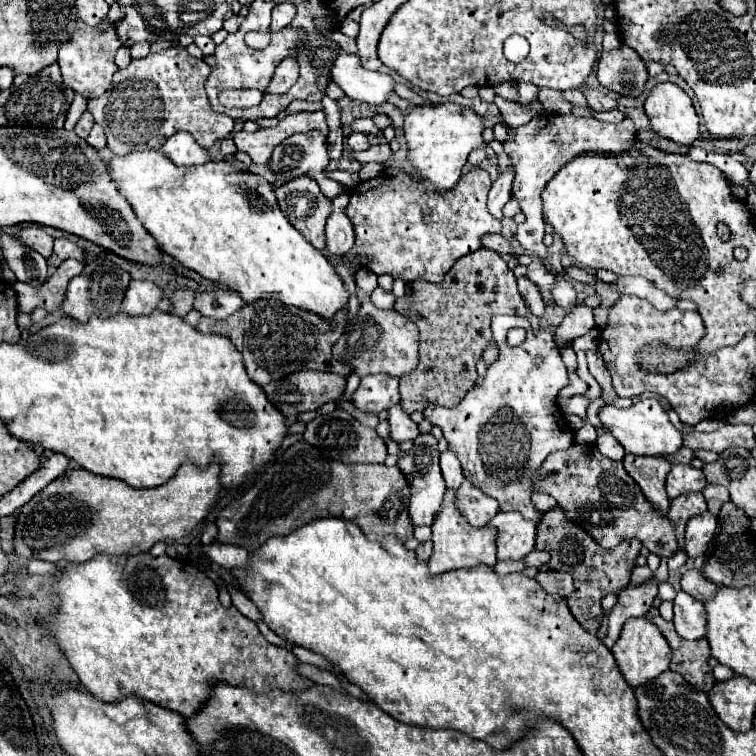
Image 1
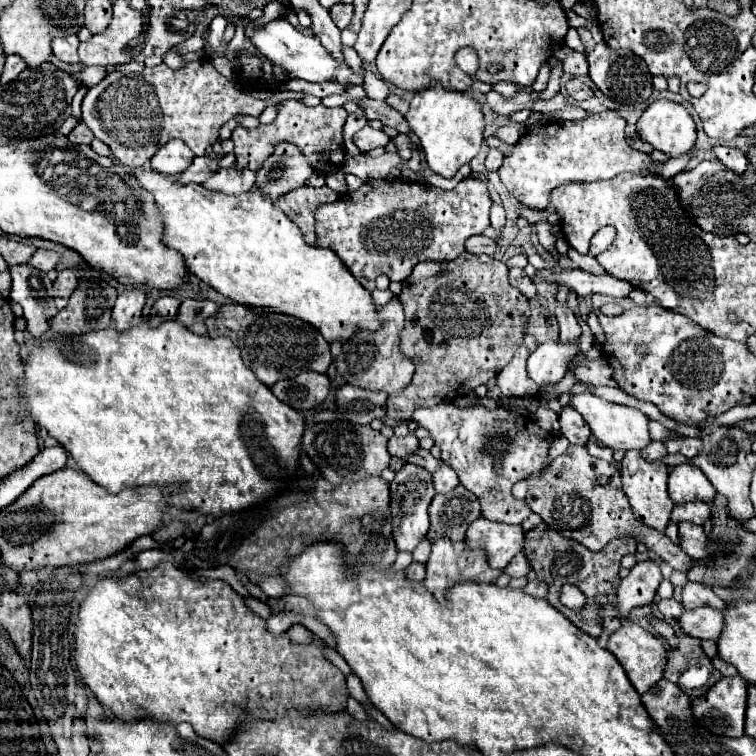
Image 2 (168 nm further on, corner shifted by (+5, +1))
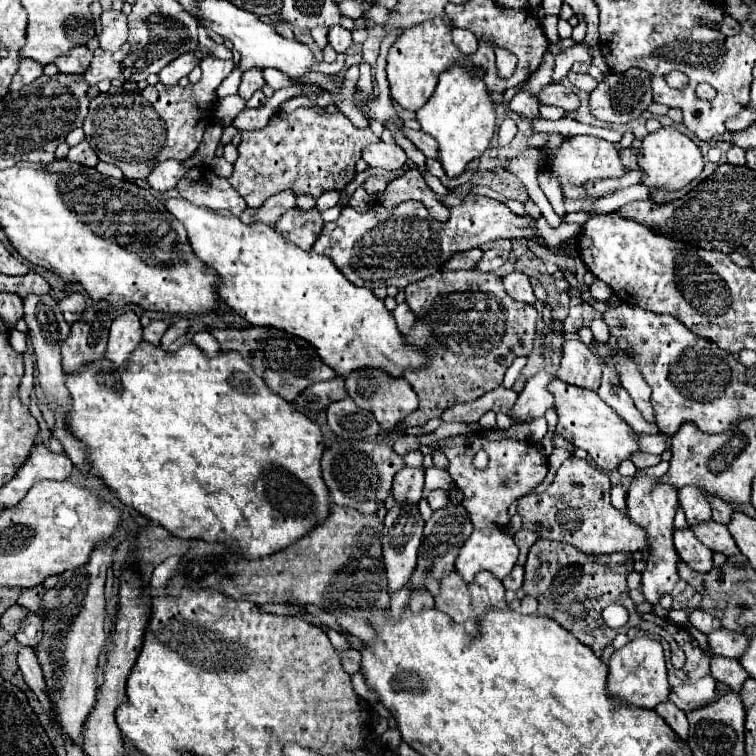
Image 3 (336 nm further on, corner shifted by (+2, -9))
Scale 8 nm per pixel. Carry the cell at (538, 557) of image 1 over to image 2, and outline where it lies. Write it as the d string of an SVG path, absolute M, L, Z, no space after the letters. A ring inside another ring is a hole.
M520 552L518 556L514 556L514 560L510 560L510 564L504 568L504 572L512 578L520 578L520 576L526 576L530 572L530 566L526 564L526 556L524 552Z

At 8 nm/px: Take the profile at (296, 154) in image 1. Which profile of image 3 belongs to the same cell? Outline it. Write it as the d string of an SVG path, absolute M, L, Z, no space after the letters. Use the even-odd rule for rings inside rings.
M283 190L281 194L273 194L271 198L267 198L263 202L263 206L259 206L257 210L247 208L239 218L245 224L253 224L253 222L263 222L269 226L275 226L275 222L291 208L295 208L295 194L291 190Z

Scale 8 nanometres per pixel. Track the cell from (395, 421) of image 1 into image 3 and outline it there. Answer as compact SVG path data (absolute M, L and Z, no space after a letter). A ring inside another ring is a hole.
M401 468L393 478L393 496L401 502L419 502L423 490L423 474L425 468Z

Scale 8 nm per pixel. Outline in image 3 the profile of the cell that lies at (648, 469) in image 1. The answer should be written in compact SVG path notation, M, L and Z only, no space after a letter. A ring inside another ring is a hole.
M637 472L633 476L629 484L629 492L627 492L627 514L635 524L645 528L651 540L647 568L641 574L641 592L645 596L645 602L649 604L659 604L661 596L669 594L675 582L679 580L677 566L675 566L679 562L679 554L675 552L675 546L673 546L673 518L675 518L677 508L679 508L677 490L673 486L661 484L659 478L647 476L643 472Z

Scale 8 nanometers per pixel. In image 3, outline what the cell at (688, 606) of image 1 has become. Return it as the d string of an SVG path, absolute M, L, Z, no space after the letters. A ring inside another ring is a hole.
M717 628L709 632L707 640L713 654L721 654L727 658L739 658L743 650L747 648L747 636L735 630L727 630L727 628Z

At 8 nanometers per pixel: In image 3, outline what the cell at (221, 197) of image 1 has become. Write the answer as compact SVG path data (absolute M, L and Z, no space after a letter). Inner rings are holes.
M169 198L163 200L163 204L185 226L195 256L205 264L205 268L213 270L221 278L217 286L219 298L249 324L273 326L305 338L317 348L317 354L325 358L325 364L335 368L339 376L347 376L351 370L365 366L377 366L393 376L403 376L403 370L407 368L425 366L425 356L419 350L405 348L405 336L395 328L395 320L383 302L377 300L369 288L353 286L337 268L333 268L329 256L321 256L313 250L303 252L301 248L293 246L293 242L285 242L283 234L273 226L265 226L261 222L243 224L233 214L225 216L209 208L195 206L185 198Z

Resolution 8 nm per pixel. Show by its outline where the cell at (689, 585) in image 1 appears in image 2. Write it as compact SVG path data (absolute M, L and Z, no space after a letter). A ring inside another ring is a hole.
M688 582L684 586L684 590L682 590L682 606L686 610L700 608L700 606L710 606L710 608L718 608L718 610L726 608L724 600L720 600L710 588L706 588L704 584L698 584L698 582Z

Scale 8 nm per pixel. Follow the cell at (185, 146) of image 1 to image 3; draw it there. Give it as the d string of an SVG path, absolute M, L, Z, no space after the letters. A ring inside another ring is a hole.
M169 158L169 160L157 164L157 168L153 168L153 172L149 174L147 182L149 182L151 188L165 192L165 190L175 188L177 182L179 182L185 174L189 174L189 170L191 170L191 166L185 166L183 162L177 162L177 160L171 160L171 158Z

